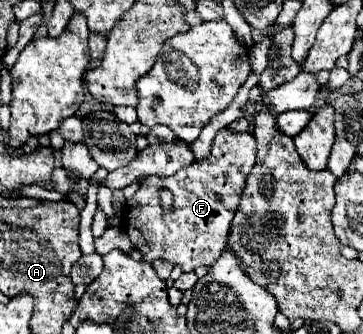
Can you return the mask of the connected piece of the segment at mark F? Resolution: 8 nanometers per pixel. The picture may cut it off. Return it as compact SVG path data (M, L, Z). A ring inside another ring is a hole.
M222 128L214 140L212 154L206 160L194 162L168 178L146 178L132 196L134 204L130 204L130 200L126 202L122 224L132 246L146 262L164 258L180 266L182 272L192 272L198 266L212 266L226 246L230 222L240 202L244 180L254 166L254 158L256 146L250 132L232 134L228 128ZM164 188L168 188L174 198L170 212L164 212L158 204L160 190Z

